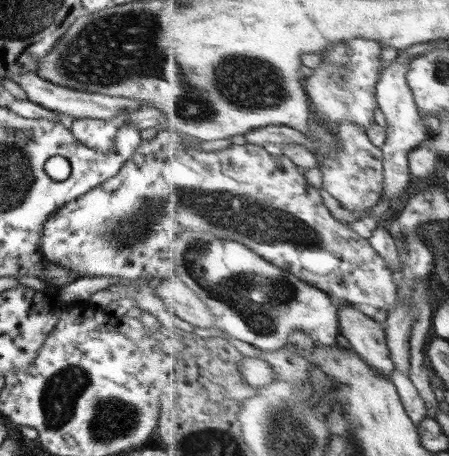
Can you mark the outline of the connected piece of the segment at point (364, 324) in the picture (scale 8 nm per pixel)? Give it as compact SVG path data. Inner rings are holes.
M355 304L340 309L340 321L350 348L364 357L369 365L385 374L386 378L390 378L396 365L383 325L362 312L361 308L356 308Z

